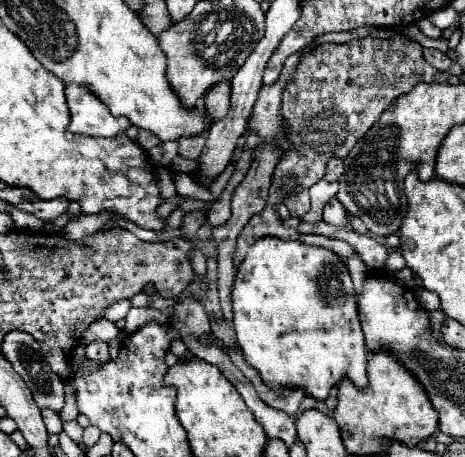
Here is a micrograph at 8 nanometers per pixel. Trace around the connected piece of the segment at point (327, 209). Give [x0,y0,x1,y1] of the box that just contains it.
[324,198,346,226]

